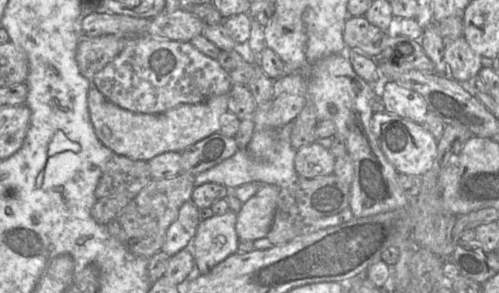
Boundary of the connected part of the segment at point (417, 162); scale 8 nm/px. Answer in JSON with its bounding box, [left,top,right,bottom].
[371,112,438,176]

